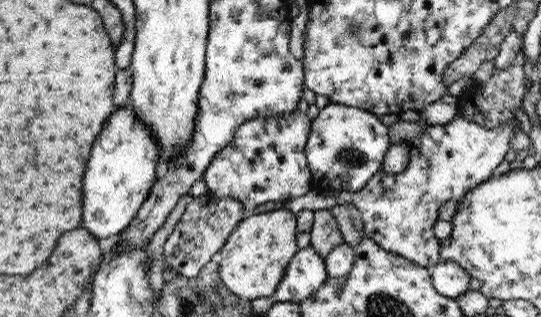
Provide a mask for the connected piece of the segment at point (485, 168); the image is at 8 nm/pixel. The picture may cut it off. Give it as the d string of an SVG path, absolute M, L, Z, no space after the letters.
M455 117L445 125L429 126L415 138L405 141L410 149L410 162L399 173L376 175L365 188L356 192L341 190L341 204L352 203L362 214L364 235L378 242L383 249L390 250L430 269L441 260L441 243L433 234L433 225L438 221L439 207L447 200L459 201L470 189L482 184L493 169L501 163L505 153L511 149L514 127L502 123L497 128L487 129L477 122L463 117Z

